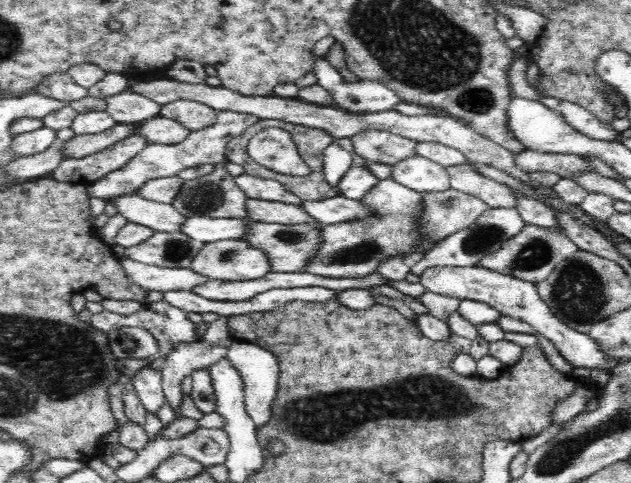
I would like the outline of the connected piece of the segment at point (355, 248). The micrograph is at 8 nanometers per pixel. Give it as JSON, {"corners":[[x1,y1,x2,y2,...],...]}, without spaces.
{"corners":[[391,177,378,180,359,200,373,208,375,215,349,223,324,225,320,231,323,243,304,273,336,279,366,277,377,272,387,259,417,254,422,249,417,219,423,213,423,193,409,189]]}

